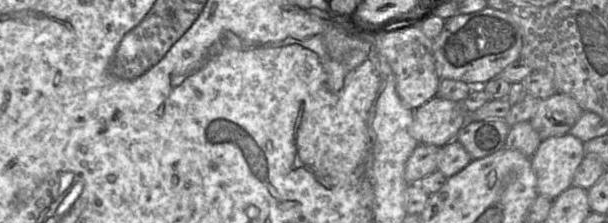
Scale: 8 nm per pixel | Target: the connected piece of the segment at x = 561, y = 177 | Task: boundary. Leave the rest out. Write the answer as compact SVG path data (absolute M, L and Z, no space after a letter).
M569 133L542 140L530 158L532 169L537 178L538 194L555 199L573 185L575 172L584 156L584 142Z

